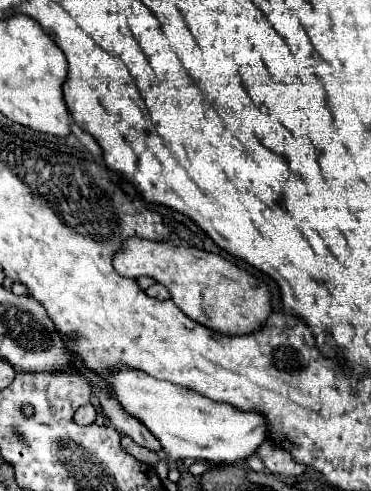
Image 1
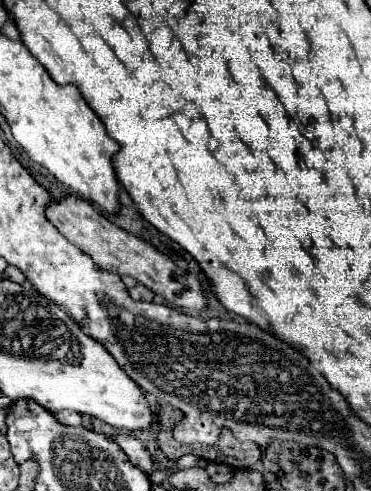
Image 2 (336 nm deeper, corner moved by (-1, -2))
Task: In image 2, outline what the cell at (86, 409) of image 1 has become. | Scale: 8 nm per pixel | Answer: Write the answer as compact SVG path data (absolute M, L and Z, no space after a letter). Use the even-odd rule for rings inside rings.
M56 411L54 413L56 419L60 423L68 423L68 425L82 425L82 415L76 411Z

